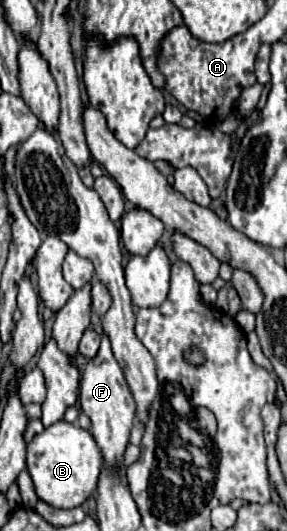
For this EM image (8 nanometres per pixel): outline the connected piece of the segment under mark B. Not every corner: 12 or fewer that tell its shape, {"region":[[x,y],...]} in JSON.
{"region":[[58,421],[28,443],[36,495],[56,509],[96,493],[90,431]]}

